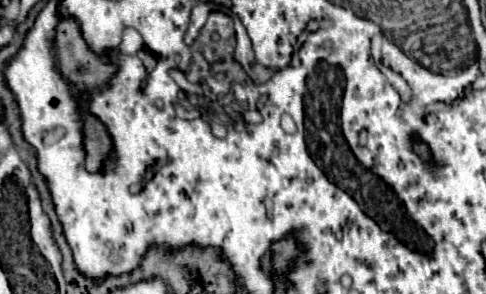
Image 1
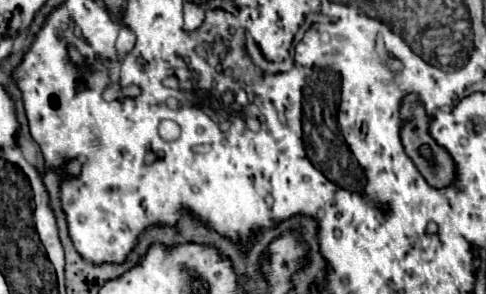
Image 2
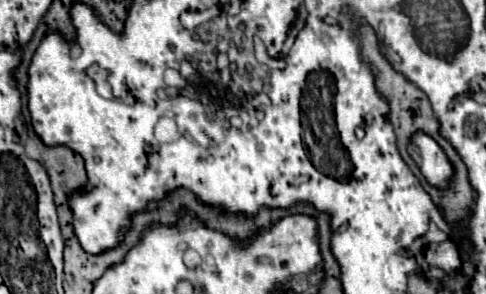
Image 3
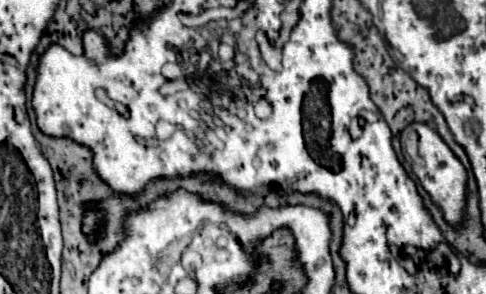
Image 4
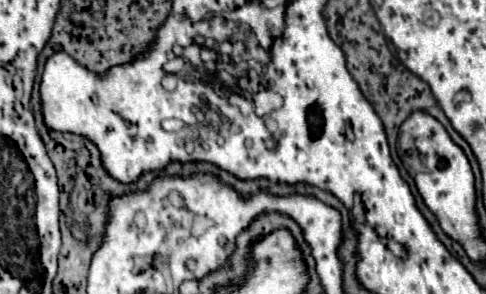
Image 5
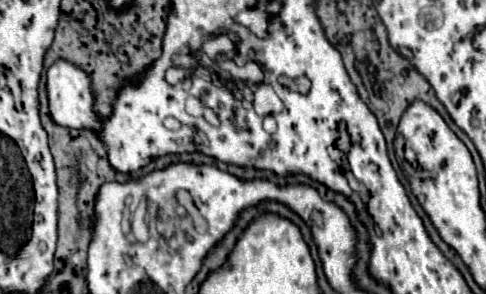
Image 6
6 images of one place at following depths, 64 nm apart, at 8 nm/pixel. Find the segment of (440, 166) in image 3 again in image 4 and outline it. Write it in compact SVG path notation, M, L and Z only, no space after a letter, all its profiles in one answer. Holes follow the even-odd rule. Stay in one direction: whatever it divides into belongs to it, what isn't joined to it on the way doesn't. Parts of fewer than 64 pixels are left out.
M412 124L412 128L418 134L418 152L424 160L424 166L414 164L414 172L420 178L426 192L432 196L432 200L442 208L444 218L450 224L462 222L462 208L466 200L466 170L460 164L460 160L452 154L452 150L442 142L442 138L436 134L434 128L428 128L428 124Z

